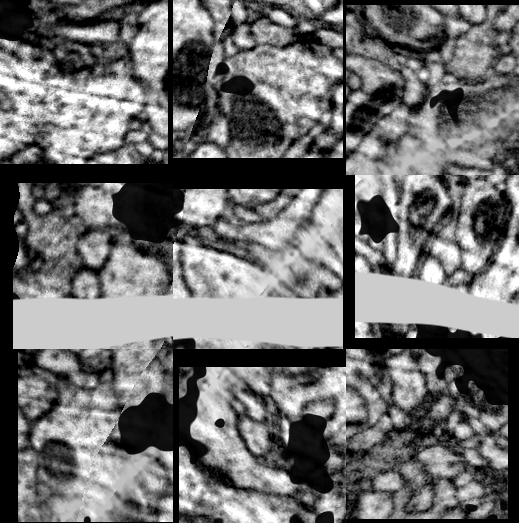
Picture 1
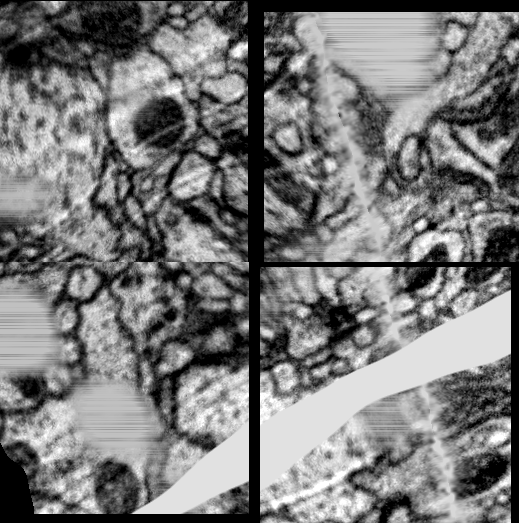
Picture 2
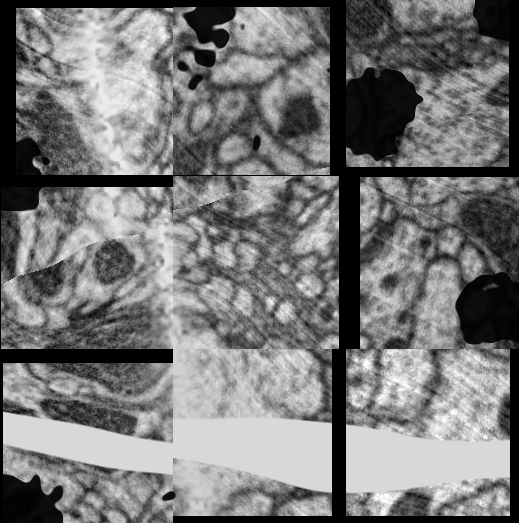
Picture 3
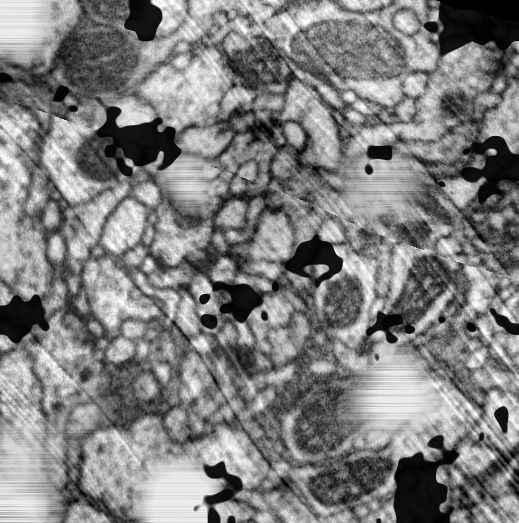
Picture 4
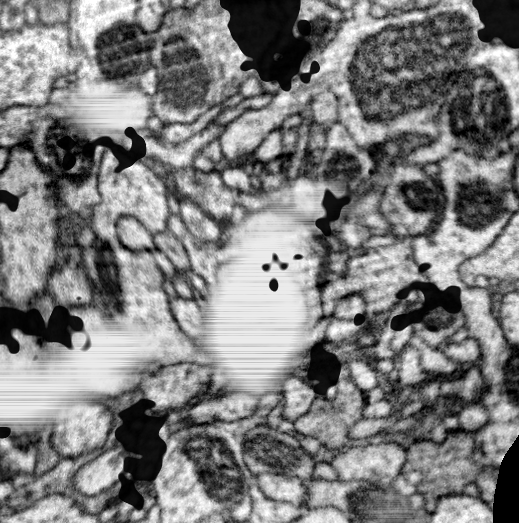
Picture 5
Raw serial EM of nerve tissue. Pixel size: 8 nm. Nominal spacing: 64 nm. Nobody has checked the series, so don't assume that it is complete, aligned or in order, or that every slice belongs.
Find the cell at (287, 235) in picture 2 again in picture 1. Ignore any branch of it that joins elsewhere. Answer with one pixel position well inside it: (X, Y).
(274, 97)

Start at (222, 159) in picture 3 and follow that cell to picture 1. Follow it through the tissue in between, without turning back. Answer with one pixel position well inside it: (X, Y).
(218, 133)

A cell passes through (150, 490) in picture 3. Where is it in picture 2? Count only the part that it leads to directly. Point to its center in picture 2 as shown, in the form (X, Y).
(407, 479)

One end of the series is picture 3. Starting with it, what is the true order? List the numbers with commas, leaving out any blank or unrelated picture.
3, 4, 2, 1, 5

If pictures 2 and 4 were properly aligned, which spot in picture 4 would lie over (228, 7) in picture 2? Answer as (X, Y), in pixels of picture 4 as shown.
(234, 49)

